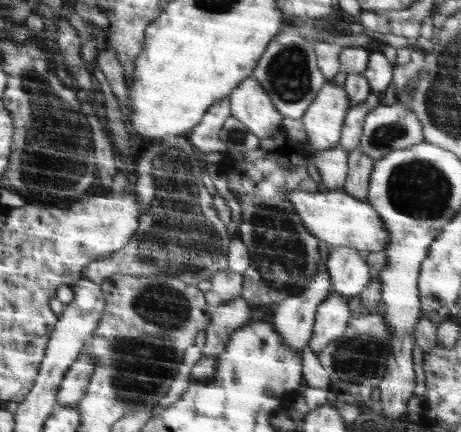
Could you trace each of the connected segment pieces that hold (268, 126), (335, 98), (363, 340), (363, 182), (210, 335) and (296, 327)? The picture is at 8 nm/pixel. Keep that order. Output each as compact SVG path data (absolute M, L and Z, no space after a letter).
M253 75L240 83L228 97L232 116L244 123L259 140L272 139L283 129L284 118Z
M328 79L325 86L318 91L316 98L313 100L313 105L301 119L304 123L304 130L308 135L307 151L314 151L312 153L314 155L318 151L326 151L338 146L342 135L342 126L344 126L344 120L346 120L346 114L350 107L351 98L346 88L340 87L333 80Z
M377 310L353 317L344 334L322 350L317 358L330 376L329 390L334 392L336 402L354 404L370 398L370 390L378 386L387 371L386 360L392 354L392 338L385 313Z
M356 148L348 153L348 174L342 190L358 200L367 200L370 176L374 170L376 160L368 158L362 151Z
M241 296L212 308L212 322L206 327L203 356L218 358L234 330L251 322L251 307Z
M323 261L323 268L319 268L305 290L284 299L273 312L272 321L277 332L296 352L302 352L309 344L318 305L332 294L330 279Z

